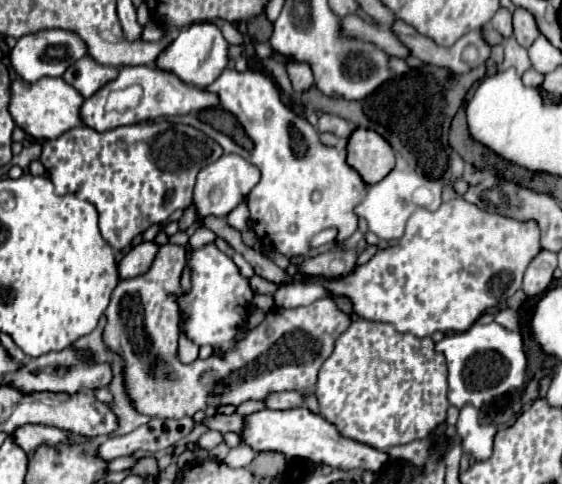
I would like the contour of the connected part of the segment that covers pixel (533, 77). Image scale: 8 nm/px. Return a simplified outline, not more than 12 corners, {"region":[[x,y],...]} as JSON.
{"region":[[529,68],[523,74],[525,86],[541,86],[541,72]]}

